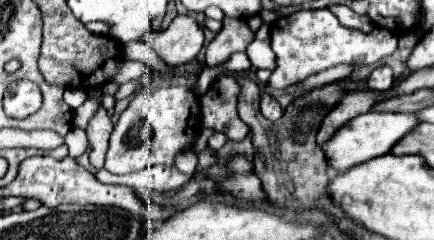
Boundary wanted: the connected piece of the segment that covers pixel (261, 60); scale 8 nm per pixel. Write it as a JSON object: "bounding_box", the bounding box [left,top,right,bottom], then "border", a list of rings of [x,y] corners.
{"bounding_box":[247,24,277,70],"border":[[[263,24],[255,32],[255,38],[247,48],[247,56],[249,56],[249,60],[251,60],[251,64],[255,68],[267,68],[267,70],[277,68],[275,56],[273,56],[271,44],[269,44],[269,26],[267,24]]]}

